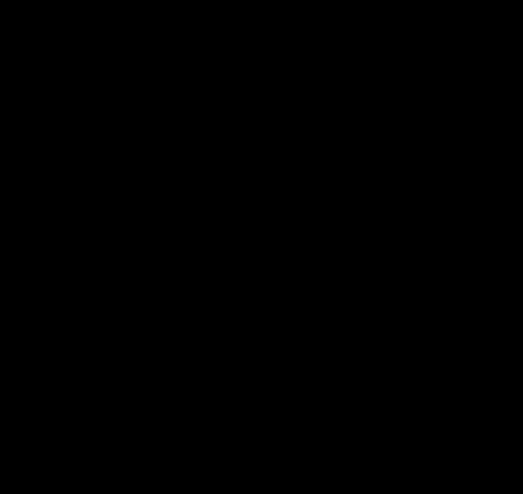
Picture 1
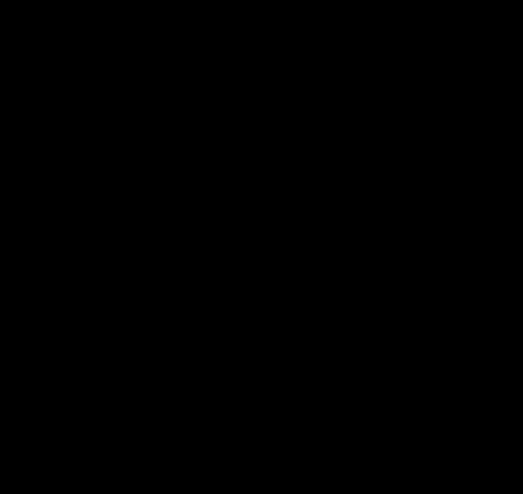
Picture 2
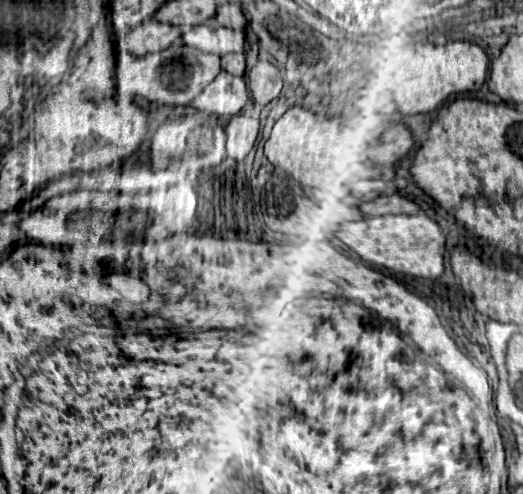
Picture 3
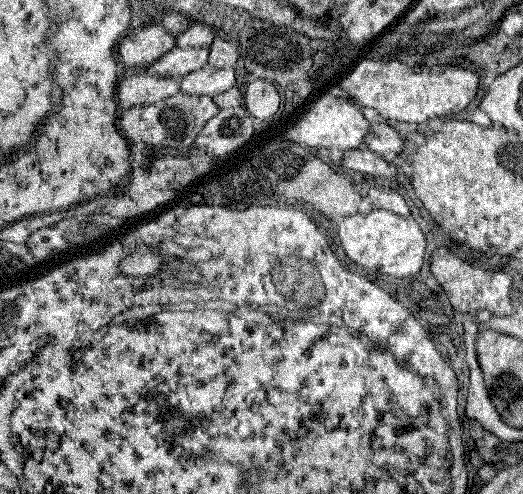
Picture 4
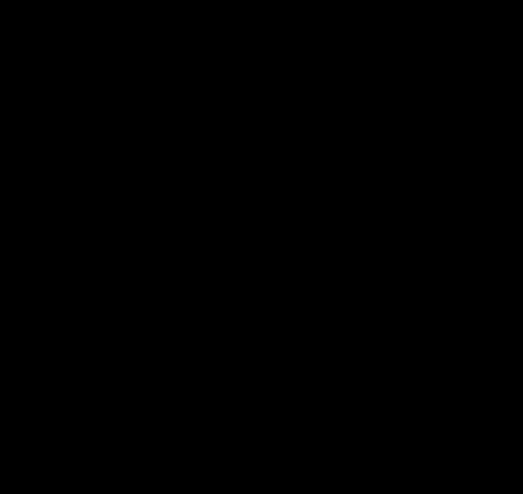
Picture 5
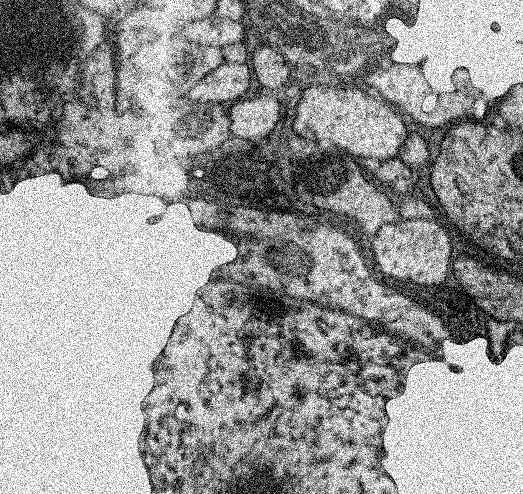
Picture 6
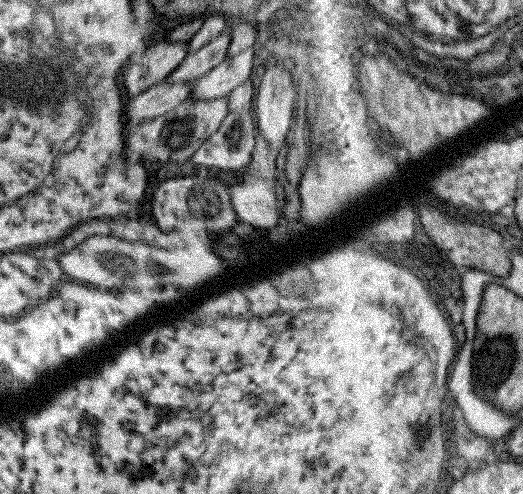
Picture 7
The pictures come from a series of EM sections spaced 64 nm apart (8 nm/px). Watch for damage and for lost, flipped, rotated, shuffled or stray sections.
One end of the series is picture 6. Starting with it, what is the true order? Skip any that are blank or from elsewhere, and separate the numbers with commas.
6, 3, 7, 4

